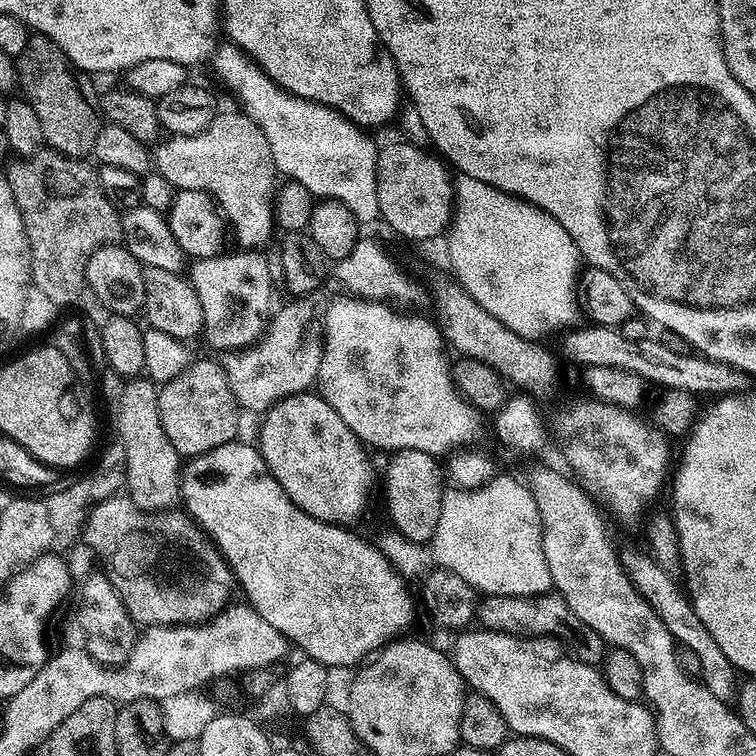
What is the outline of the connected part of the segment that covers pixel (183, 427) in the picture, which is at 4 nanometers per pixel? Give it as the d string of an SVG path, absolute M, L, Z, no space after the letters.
M197 359L176 378L164 384L156 397L162 430L166 430L166 438L170 438L174 450L181 457L201 456L237 439L242 409L236 403L223 363Z

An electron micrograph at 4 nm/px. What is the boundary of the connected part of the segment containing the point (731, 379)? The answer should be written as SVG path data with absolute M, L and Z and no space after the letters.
M573 327L563 333L564 352L574 363L584 368L620 368L623 372L632 372L641 381L649 380L652 384L660 384L661 389L686 390L697 398L719 398L733 392L747 392L753 387L753 377L748 373L724 362L711 360L709 356L671 351L662 346L657 338L630 342L630 338L622 338L619 328L580 327Z

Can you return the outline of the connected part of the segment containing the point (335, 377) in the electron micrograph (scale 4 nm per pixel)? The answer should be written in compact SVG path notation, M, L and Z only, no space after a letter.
M333 299L322 321L324 337L315 382L318 395L338 410L338 418L342 418L369 449L422 450L440 458L467 445L464 443L479 430L481 417L452 383L450 360L444 357L446 341L441 329L420 316L402 316L398 313L401 311L393 310L384 302L344 299L348 300Z

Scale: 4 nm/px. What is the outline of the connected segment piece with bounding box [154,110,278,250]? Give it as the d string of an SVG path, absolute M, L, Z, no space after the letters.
M233 110L224 120L225 128L209 126L197 136L169 135L168 140L161 139L154 148L155 171L166 178L173 188L179 190L202 190L216 201L227 227L236 235L241 249L260 250L273 239L274 221L272 219L272 198L278 184L278 173L274 166L274 154L270 154L270 142L266 142L266 134L258 130L258 126L249 116Z

